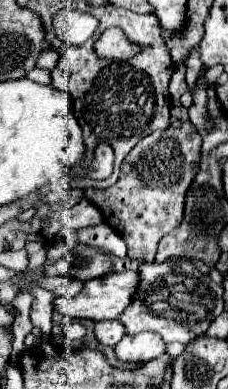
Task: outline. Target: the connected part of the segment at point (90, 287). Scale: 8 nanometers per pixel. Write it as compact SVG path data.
M123 271L123 273L107 273L101 277L95 277L85 283L81 295L67 299L67 297L57 297L53 301L55 309L63 315L77 317L77 319L93 319L93 321L103 321L103 319L119 319L119 315L133 303L133 295L137 293L139 287L139 273L137 271Z

